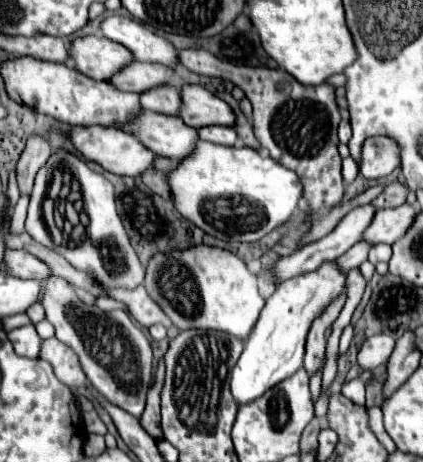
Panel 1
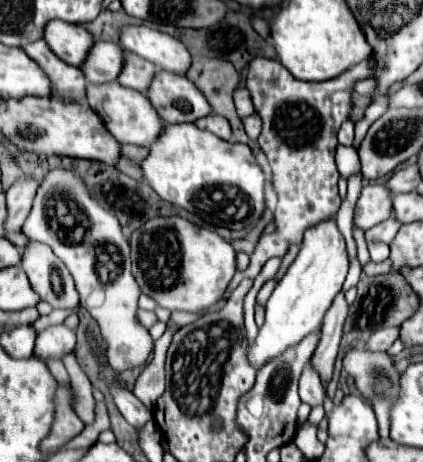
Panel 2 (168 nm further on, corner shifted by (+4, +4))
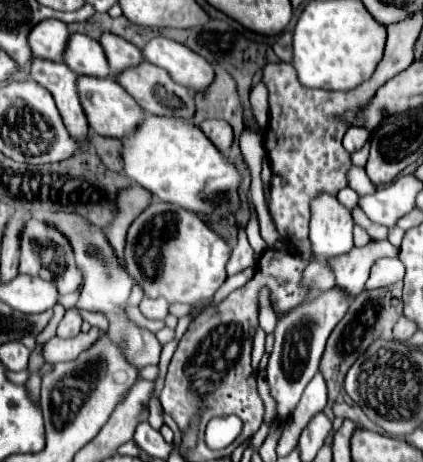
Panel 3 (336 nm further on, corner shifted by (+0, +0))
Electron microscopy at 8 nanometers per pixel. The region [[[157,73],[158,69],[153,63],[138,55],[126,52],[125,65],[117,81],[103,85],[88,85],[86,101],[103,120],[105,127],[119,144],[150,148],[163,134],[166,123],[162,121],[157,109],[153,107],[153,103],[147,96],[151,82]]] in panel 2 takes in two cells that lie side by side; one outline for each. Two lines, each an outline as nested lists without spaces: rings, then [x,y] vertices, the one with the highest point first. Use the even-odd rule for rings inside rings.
[[[126,52],[125,65],[117,81],[122,87],[134,89],[138,93],[147,95],[151,82],[157,73],[158,69],[153,63],[138,55]]]
[[[118,81],[103,85],[89,84],[85,99],[91,109],[103,120],[105,127],[119,144],[140,145],[150,148],[163,134],[166,123],[162,121],[148,96],[138,93],[134,89],[122,87]]]

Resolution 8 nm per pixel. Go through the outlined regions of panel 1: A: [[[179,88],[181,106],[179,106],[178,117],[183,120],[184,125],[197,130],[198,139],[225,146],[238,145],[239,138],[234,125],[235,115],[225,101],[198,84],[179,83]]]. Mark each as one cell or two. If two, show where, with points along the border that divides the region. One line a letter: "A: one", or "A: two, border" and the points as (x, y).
A: two, border (234, 127), (228, 125), (207, 125), (197, 130)

